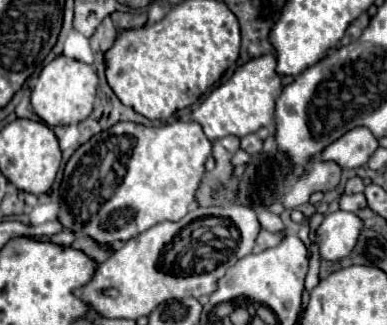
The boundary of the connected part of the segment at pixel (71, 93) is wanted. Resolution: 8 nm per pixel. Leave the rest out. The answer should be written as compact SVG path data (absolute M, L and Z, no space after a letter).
M59 55L49 65L43 67L43 71L31 91L31 107L51 127L81 123L83 119L89 117L89 113L93 109L93 103L97 97L97 85L99 85L99 77L97 77L93 65Z

